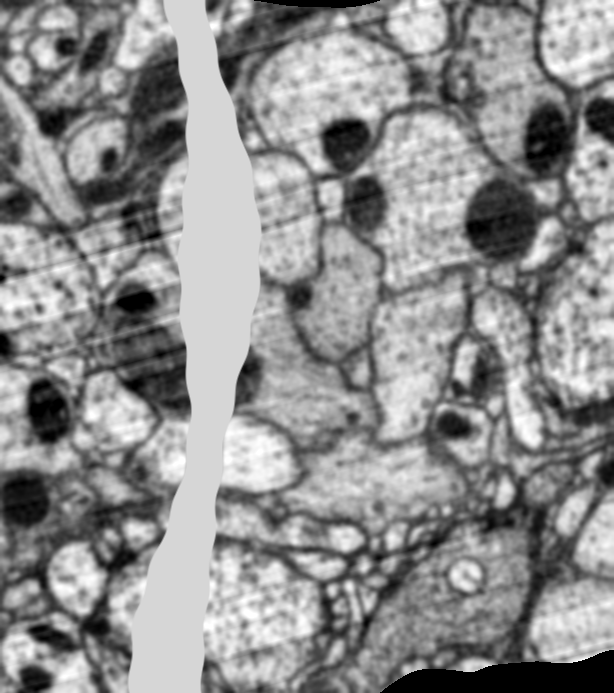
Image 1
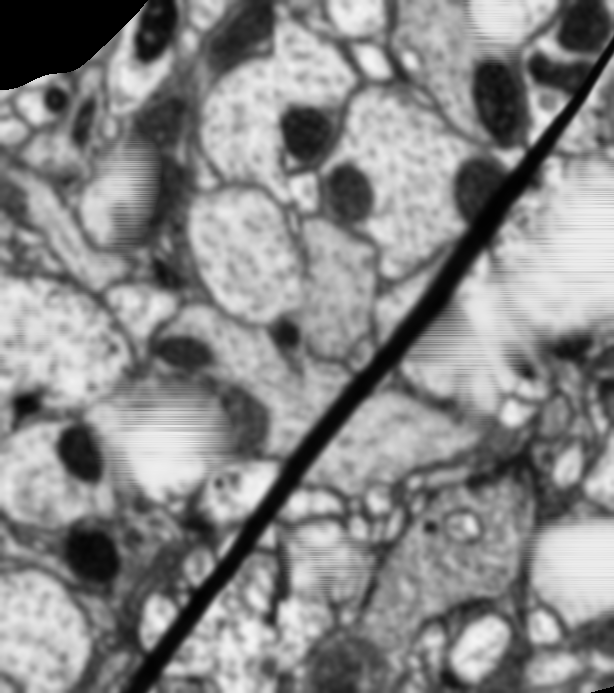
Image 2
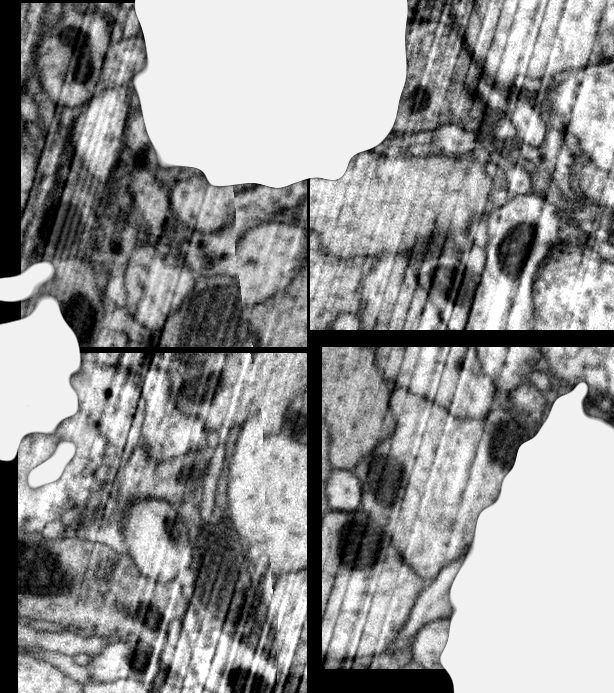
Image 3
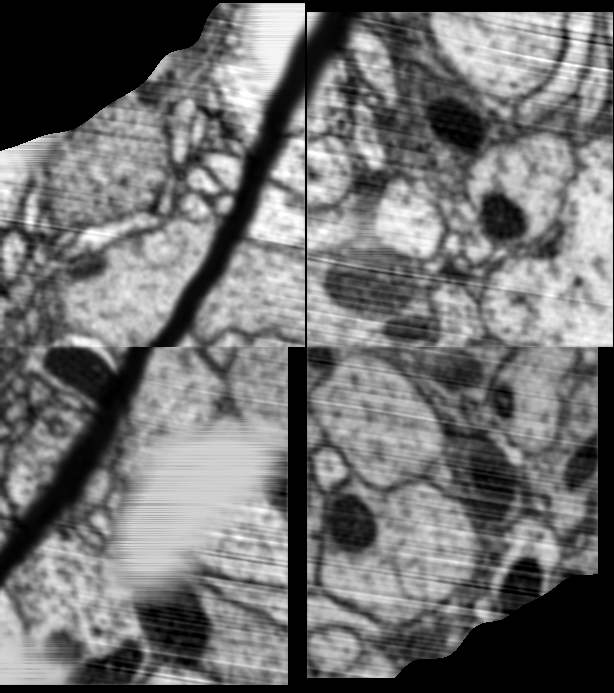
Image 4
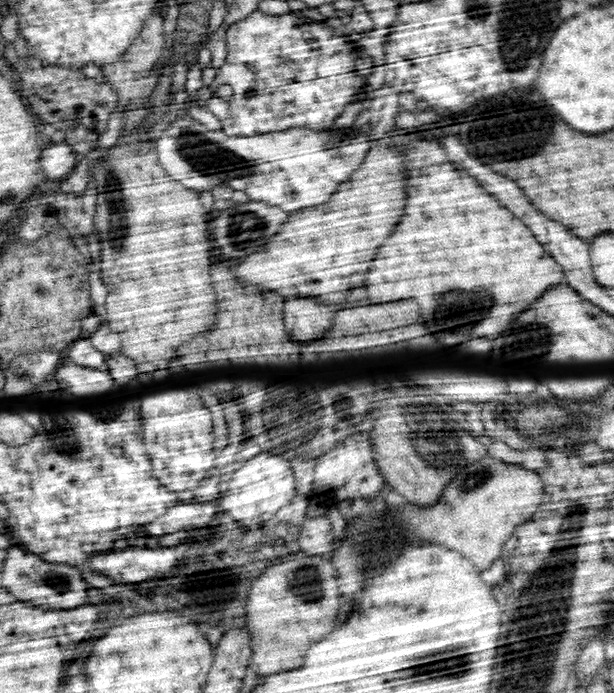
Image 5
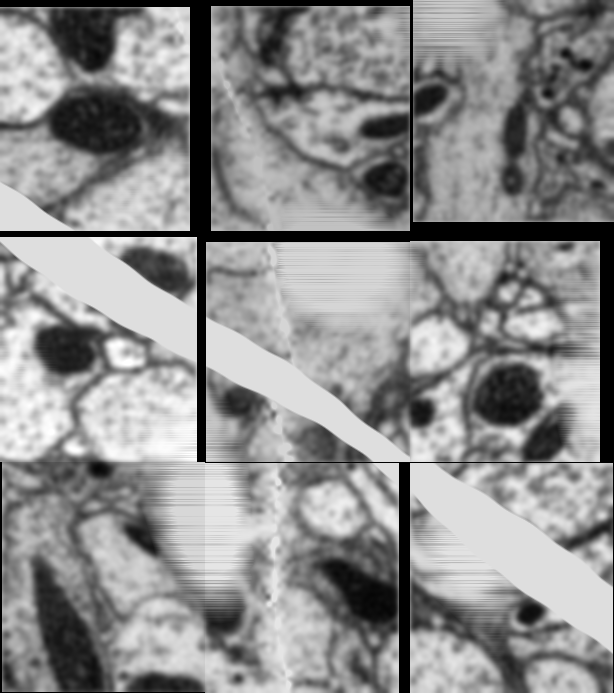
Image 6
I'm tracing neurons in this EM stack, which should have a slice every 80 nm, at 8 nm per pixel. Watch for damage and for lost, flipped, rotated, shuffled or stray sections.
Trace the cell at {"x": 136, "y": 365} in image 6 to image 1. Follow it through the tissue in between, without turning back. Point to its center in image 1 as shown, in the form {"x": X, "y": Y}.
{"x": 330, "y": 195}

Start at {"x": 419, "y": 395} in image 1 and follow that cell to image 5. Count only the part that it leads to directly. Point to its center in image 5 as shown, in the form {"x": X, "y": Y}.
{"x": 314, "y": 257}

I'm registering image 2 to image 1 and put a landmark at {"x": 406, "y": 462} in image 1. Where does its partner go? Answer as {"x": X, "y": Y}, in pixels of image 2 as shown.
{"x": 372, "y": 419}

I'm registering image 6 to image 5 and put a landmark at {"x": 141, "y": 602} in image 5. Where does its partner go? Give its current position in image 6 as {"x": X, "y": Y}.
{"x": 455, "y": 624}

